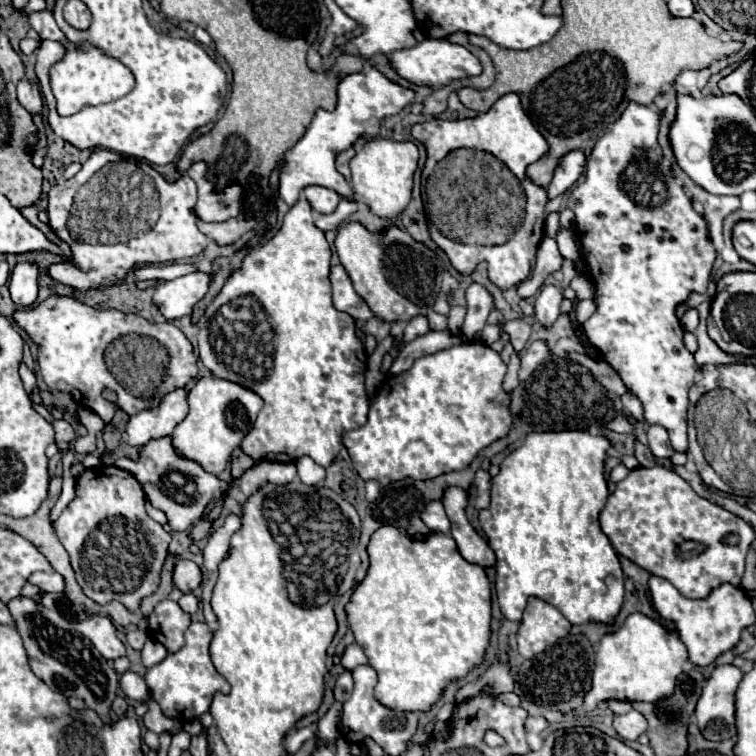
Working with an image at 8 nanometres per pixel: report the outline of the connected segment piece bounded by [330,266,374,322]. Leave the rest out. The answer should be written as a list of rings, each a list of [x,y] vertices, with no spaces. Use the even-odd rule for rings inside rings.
[[[332,266],[330,282],[332,282],[332,288],[334,288],[334,306],[338,310],[348,312],[350,316],[354,316],[360,322],[370,320],[374,316],[370,306],[366,306],[366,302],[362,302],[362,298],[358,298],[358,292],[354,290],[352,280],[346,274],[344,266]]]

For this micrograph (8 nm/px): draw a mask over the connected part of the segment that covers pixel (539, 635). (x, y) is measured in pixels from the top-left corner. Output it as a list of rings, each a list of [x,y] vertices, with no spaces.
[[[530,596],[518,628],[518,654],[534,658],[546,646],[570,634],[572,624],[566,616],[548,602]]]

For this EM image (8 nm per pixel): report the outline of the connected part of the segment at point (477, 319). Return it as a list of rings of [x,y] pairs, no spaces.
[[[470,284],[466,288],[466,320],[462,324],[462,332],[468,340],[478,340],[480,332],[486,324],[488,314],[492,312],[492,296],[490,292],[480,284]]]

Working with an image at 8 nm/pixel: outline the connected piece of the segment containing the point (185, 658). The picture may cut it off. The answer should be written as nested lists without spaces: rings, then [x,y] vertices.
[[[192,622],[186,630],[186,644],[174,652],[168,654],[162,662],[148,668],[144,680],[150,688],[152,698],[158,704],[184,704],[184,708],[208,708],[216,692],[228,692],[230,684],[220,676],[210,660],[208,646],[212,640],[212,630],[206,626],[206,622]]]

